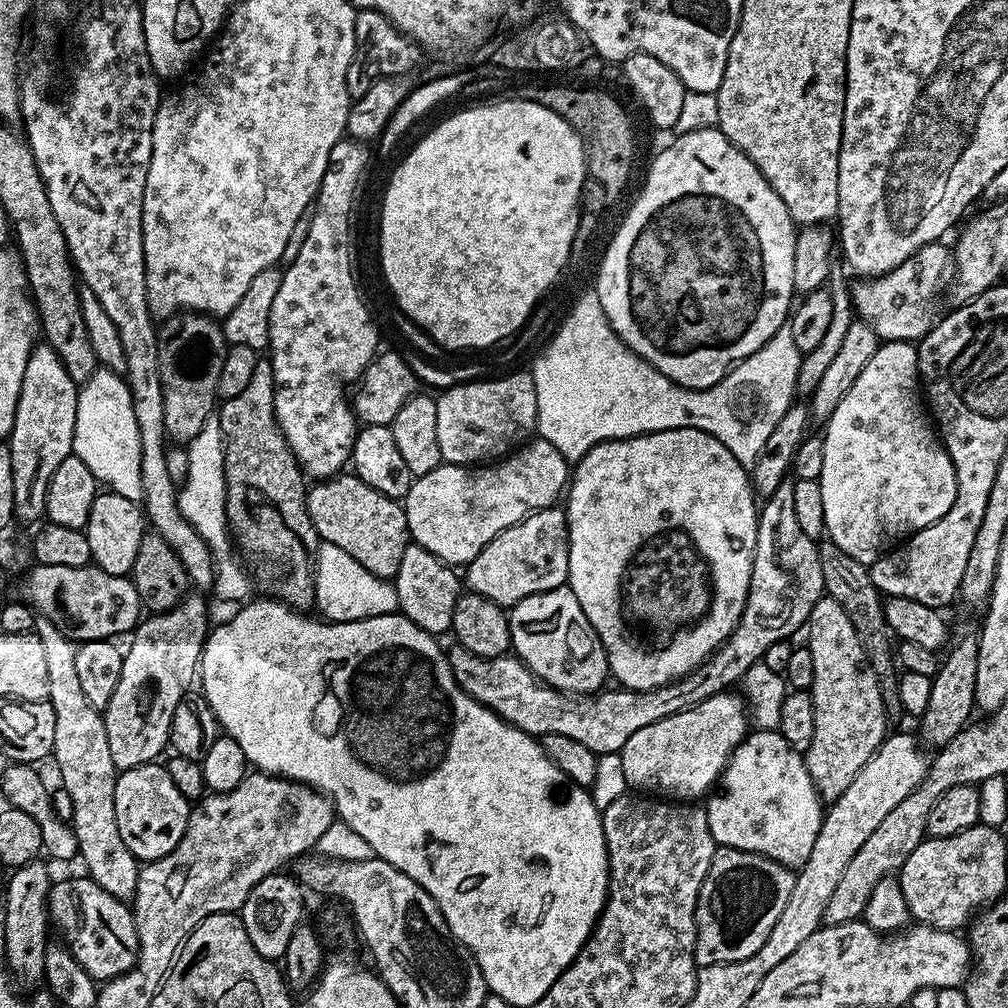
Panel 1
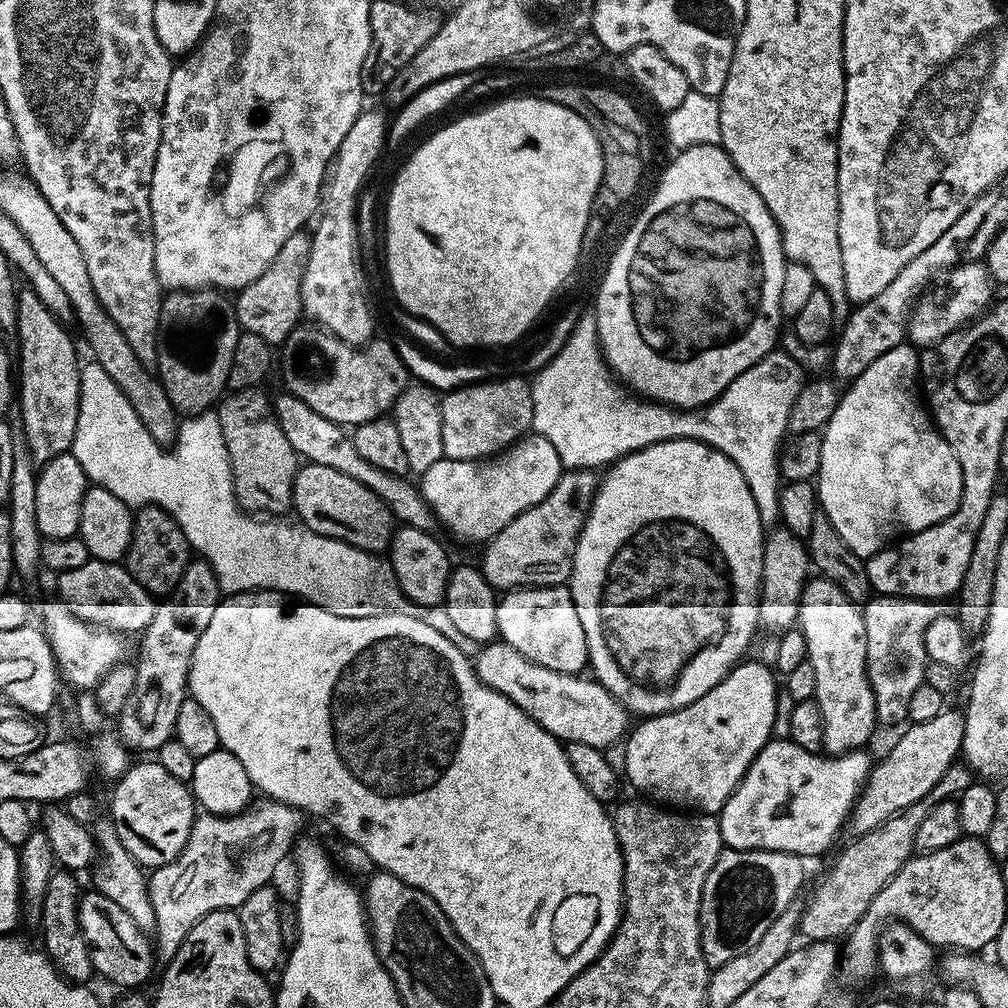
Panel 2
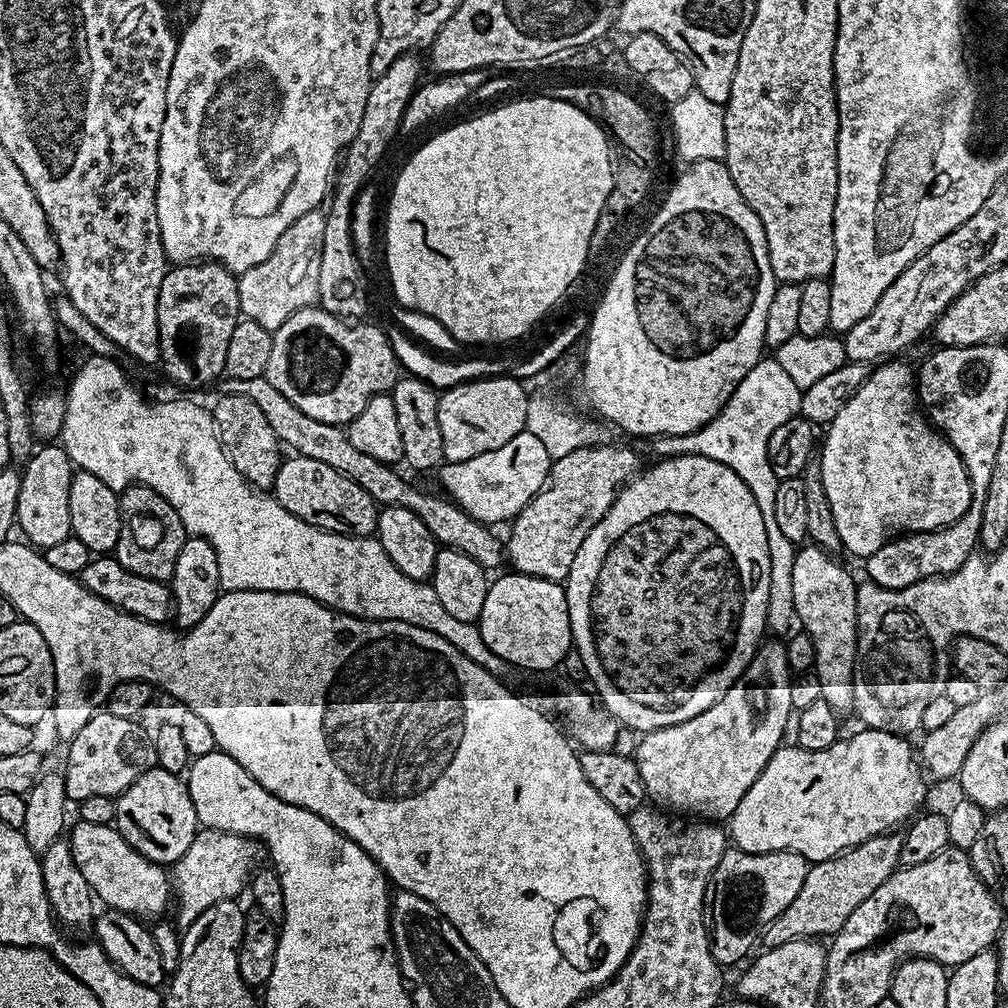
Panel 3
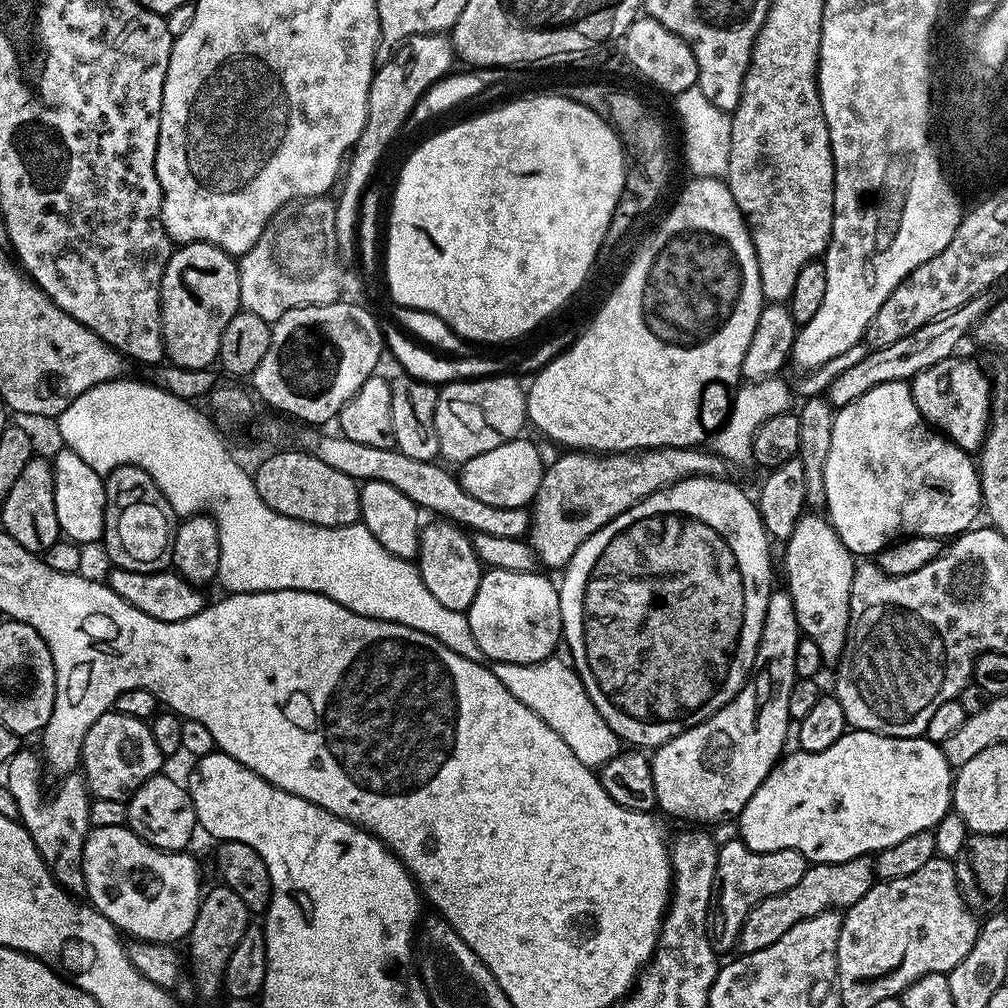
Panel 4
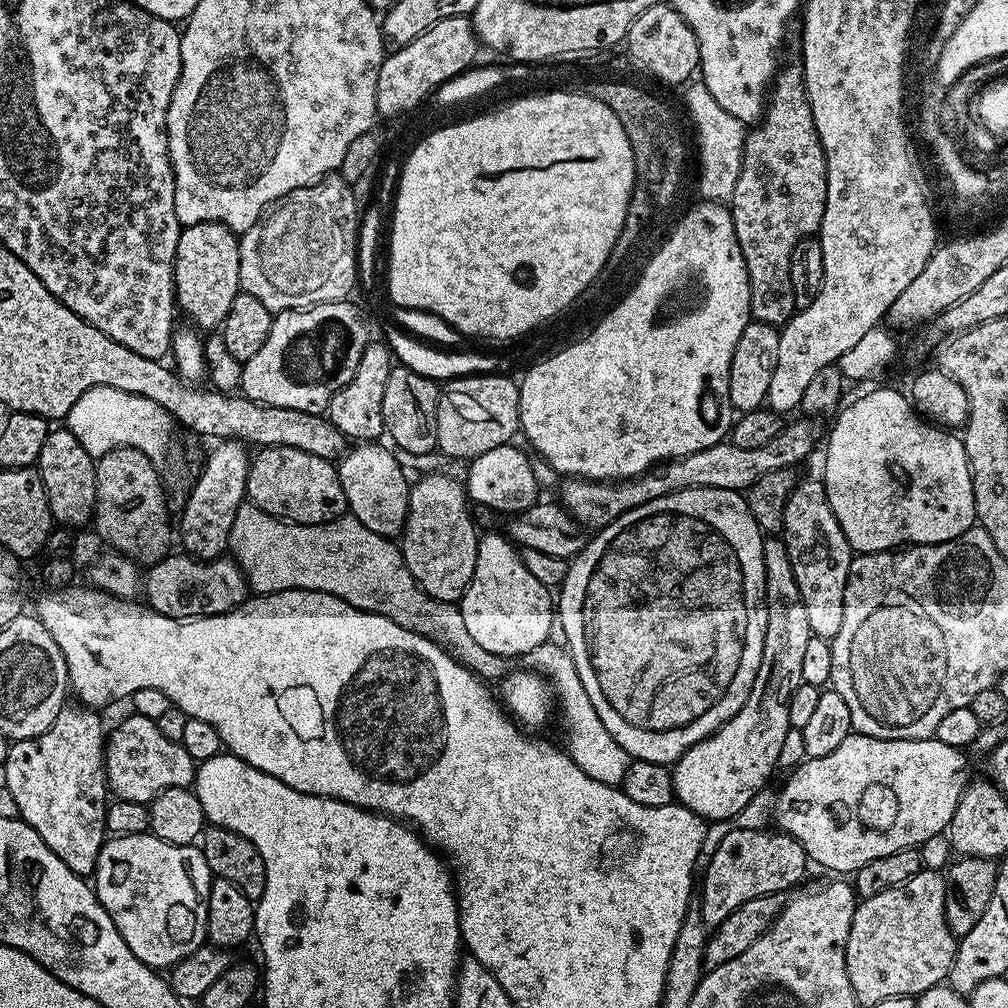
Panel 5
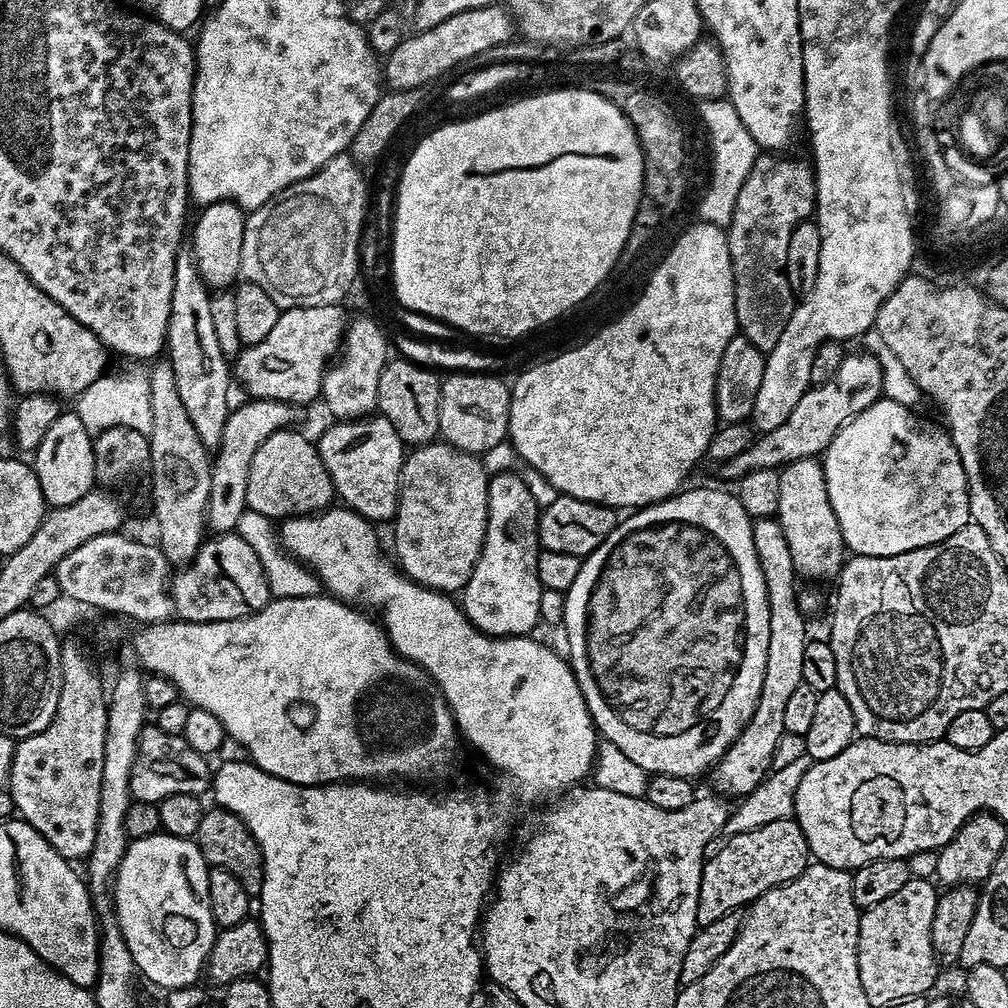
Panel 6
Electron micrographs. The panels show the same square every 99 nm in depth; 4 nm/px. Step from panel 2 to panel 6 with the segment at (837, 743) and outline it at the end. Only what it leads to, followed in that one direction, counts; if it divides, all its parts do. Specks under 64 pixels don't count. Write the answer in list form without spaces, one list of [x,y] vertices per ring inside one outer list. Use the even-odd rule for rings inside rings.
[[[819,459],[790,462],[779,469],[780,489],[778,490],[778,510],[775,519],[786,534],[786,546],[790,546],[790,558],[805,581],[835,581],[844,567],[846,549],[834,506],[830,506],[830,494],[826,490],[824,465]]]

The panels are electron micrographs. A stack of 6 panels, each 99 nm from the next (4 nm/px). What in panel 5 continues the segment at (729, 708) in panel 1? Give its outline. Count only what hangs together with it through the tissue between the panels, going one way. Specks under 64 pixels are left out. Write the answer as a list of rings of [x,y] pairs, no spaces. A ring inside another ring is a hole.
[[[780,538],[764,541],[764,601],[768,604],[768,617],[762,662],[750,698],[713,736],[690,746],[671,765],[675,799],[705,822],[738,815],[759,794],[772,771],[777,771],[778,754],[789,730],[790,698],[802,682],[802,657],[813,634],[790,566],[790,554]]]

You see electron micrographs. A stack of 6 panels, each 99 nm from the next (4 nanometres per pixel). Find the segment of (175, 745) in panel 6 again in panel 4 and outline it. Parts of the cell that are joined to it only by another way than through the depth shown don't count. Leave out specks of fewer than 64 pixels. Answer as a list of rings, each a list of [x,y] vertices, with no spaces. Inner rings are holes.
[[[113,710],[90,726],[82,741],[80,763],[88,791],[95,799],[127,801],[151,776],[161,775],[166,757],[158,750],[158,742],[154,742],[154,734],[145,721]]]

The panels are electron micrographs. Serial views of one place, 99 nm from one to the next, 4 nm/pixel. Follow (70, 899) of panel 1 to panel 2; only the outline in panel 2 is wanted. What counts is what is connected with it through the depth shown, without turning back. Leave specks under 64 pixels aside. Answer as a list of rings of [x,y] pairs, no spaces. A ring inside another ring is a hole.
[[[95,890],[85,891],[80,898],[78,906],[78,922],[82,926],[82,934],[86,938],[86,942],[90,945],[90,958],[92,959],[93,969],[97,973],[100,972],[112,984],[124,988],[120,990],[136,990],[144,984],[152,976],[152,956],[154,960],[154,948],[150,943],[149,937],[134,924],[130,915],[122,910],[121,906],[112,902],[110,898],[106,898],[100,892]]]

